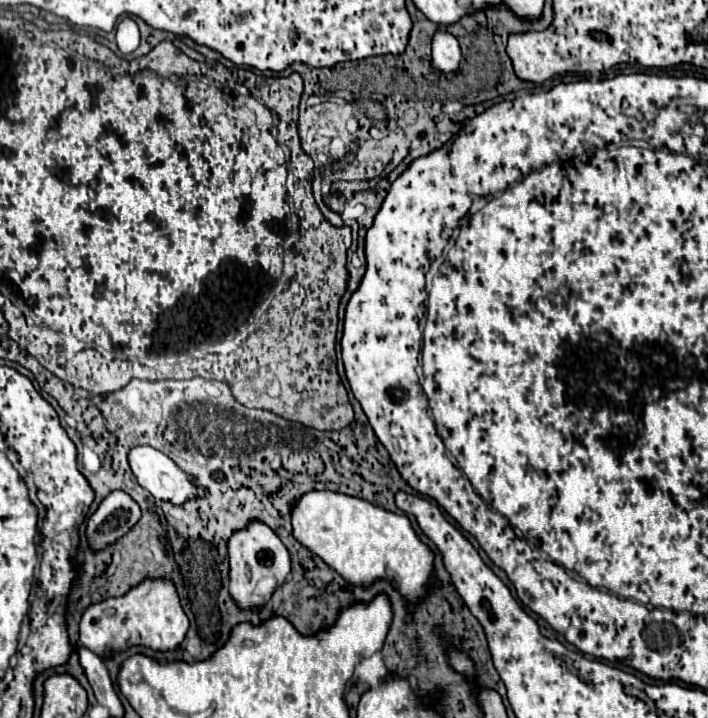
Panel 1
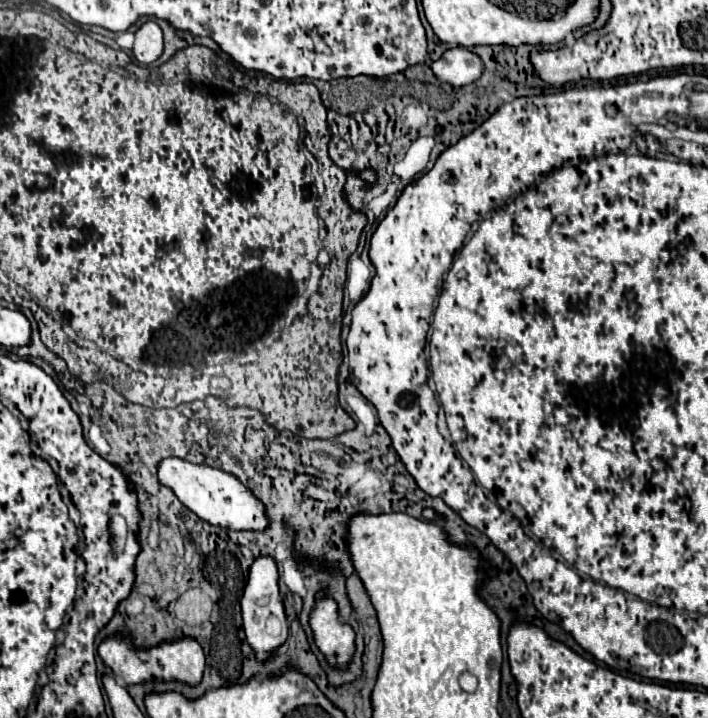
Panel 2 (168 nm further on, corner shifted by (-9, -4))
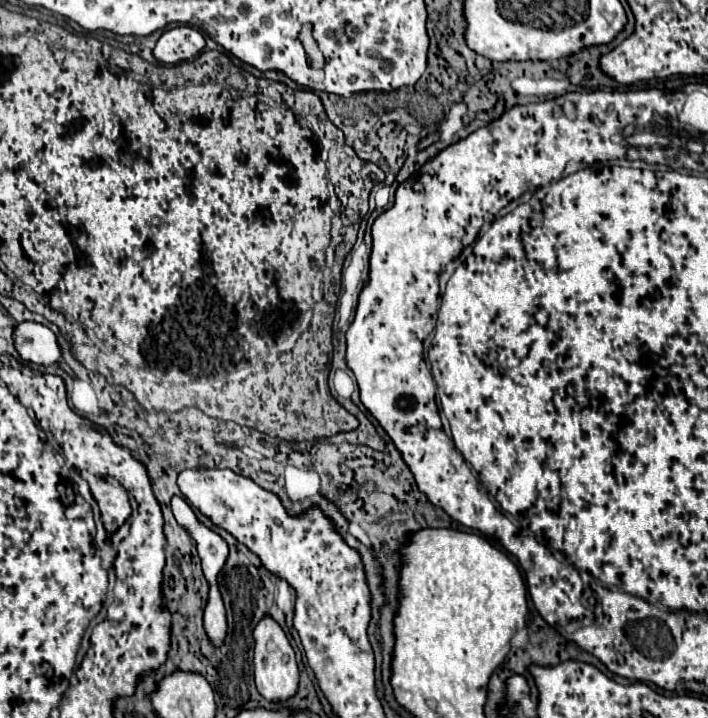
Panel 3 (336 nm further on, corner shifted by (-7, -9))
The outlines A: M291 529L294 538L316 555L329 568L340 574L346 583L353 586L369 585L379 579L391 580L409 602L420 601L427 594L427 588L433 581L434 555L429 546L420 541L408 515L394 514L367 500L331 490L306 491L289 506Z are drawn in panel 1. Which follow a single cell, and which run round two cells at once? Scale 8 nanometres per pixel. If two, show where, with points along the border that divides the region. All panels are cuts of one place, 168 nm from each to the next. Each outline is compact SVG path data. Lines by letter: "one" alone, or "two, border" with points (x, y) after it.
A: one

